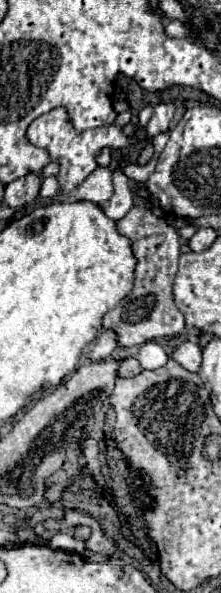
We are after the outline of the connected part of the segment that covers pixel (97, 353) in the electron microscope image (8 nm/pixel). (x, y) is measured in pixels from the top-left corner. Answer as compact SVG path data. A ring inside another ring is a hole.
M103 332L97 342L91 344L91 348L87 350L87 358L91 362L97 362L97 360L103 360L107 356L111 356L111 352L115 350L117 346L117 340L115 340L115 334L113 332Z

